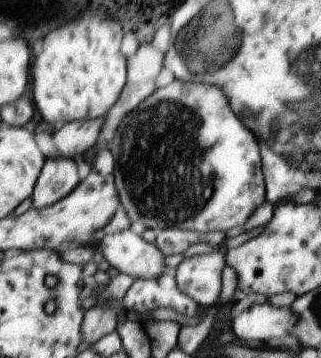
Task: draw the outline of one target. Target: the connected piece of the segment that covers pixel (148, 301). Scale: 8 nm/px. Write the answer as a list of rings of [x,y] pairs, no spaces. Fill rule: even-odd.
[[[177,267],[167,268],[157,279],[136,279],[122,300],[126,310],[137,310],[144,316],[141,322],[150,319],[151,314],[159,308],[172,308],[179,314],[199,316],[203,308],[193,297],[181,292],[176,274]]]

